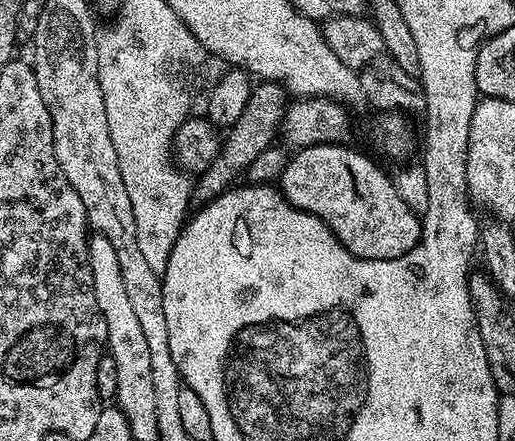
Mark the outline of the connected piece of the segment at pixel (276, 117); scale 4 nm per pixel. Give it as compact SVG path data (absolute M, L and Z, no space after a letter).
M260 80L249 95L249 103L245 103L245 111L241 111L241 119L226 130L219 146L219 154L204 173L198 174L193 185L193 197L196 202L206 203L214 197L220 197L236 184L235 177L242 178L247 172L249 163L261 155L276 140L277 132L283 123L283 115L287 111L289 94L277 81Z

